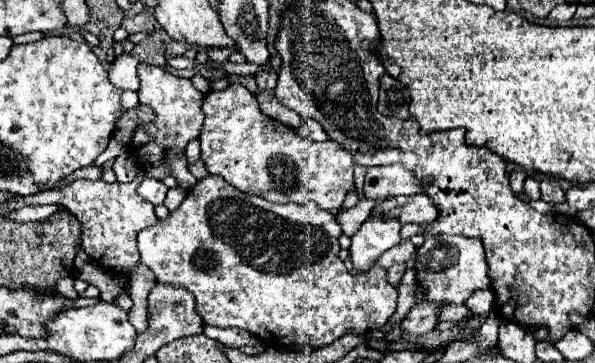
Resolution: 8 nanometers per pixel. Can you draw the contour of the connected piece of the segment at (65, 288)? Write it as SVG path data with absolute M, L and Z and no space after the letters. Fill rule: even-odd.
M73 276L59 278L59 280L57 280L57 290L59 290L61 294L67 294L69 298L77 298L77 296L79 296L79 294L75 292L75 288L73 288Z

